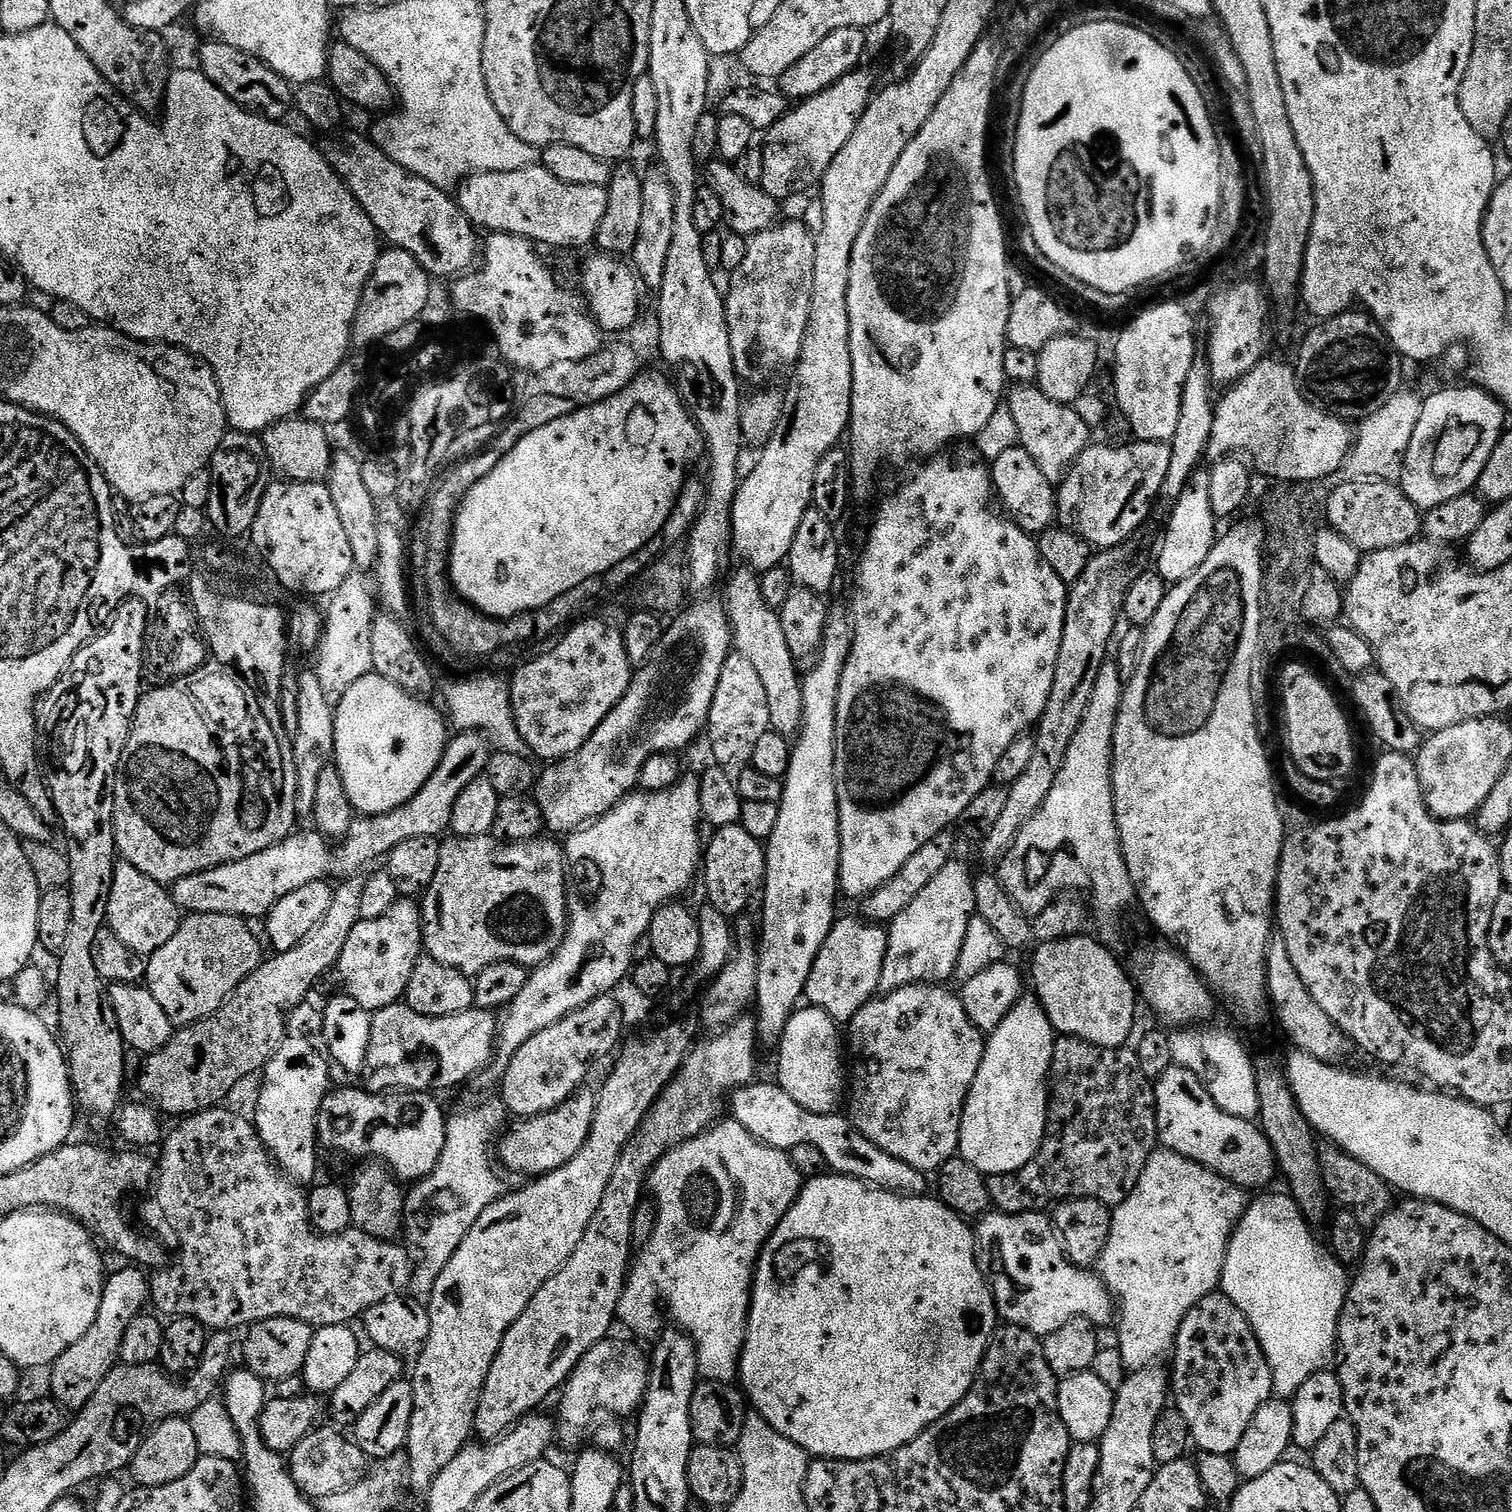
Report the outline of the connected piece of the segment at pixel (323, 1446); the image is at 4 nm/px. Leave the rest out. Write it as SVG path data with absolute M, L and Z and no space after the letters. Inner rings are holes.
M321 1427L311 1432L299 1448L290 1454L290 1467L296 1485L305 1496L316 1502L327 1501L328 1496L346 1491L362 1482L370 1471L370 1458L357 1446L355 1439L343 1436L343 1431Z

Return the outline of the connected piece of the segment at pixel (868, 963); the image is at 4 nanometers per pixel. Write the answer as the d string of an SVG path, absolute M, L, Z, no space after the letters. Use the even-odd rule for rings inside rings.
M844 917L836 922L807 980L807 1001L815 1007L823 1008L837 1022L851 1021L852 1017L881 991L880 971L886 964L888 936L880 929L883 927L862 922Z

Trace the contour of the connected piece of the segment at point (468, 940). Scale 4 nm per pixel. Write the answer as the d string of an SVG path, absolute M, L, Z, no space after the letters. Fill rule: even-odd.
M491 835L475 836L474 838L470 838L469 840L465 840L463 838L451 839L452 840L445 839L443 841L440 850L440 872L436 875L436 879L434 881L434 889L436 888L437 892L436 904L438 907L440 907L440 936L442 939L444 939L444 941L442 941L441 944L436 944L433 946L432 952L430 952L431 959L436 960L437 962L439 962L439 964L445 964L446 966L450 966L451 968L457 968L459 972L464 973L464 975L469 978L475 977L482 970L489 968L491 964L519 964L523 965L524 968L528 970L532 970L541 964L548 963L548 961L551 960L553 956L555 956L556 952L560 948L560 945L562 943L561 937L565 935L566 929L570 923L570 916L566 911L566 900L564 904L564 864L566 865L565 849L561 847L561 845L559 848L559 846L556 845L552 840L544 840L545 838L537 838L527 842L501 842L499 839L493 838Z

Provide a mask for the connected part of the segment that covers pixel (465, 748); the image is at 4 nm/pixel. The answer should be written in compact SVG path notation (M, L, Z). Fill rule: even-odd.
M464 730L459 734L461 736L457 740L455 737L435 774L427 780L415 798L384 816L361 815L353 819L352 831L339 846L333 847L321 832L297 831L287 836L281 844L270 846L258 854L250 854L250 858L235 860L176 881L170 888L174 902L188 914L201 912L264 918L287 895L301 893L308 883L331 877L331 872L340 876L339 878L359 877L367 864L372 864L375 860L383 861L388 853L410 838L443 837L443 832L447 833L451 829L454 806L462 790L466 790L470 782L485 775L488 760L494 753L485 733ZM331 847L336 849L332 852Z

